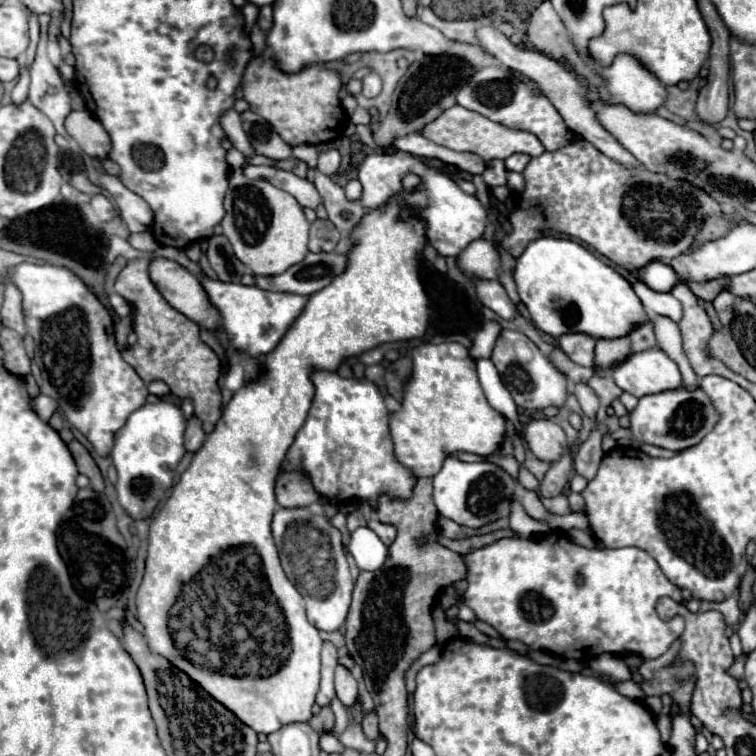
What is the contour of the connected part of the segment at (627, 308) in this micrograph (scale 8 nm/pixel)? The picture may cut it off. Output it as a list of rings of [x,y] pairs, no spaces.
[[[543,235],[533,239],[525,251],[517,257],[515,265],[515,283],[521,301],[527,305],[537,327],[553,337],[561,337],[565,333],[587,333],[595,339],[613,339],[617,335],[627,335],[637,323],[645,323],[647,315],[639,297],[633,293],[631,283],[621,277],[615,269],[603,263],[597,255],[593,255],[587,247],[577,241],[565,237]]]

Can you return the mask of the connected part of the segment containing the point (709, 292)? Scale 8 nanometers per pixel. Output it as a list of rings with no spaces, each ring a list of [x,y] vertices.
[[[723,279],[723,281],[705,281],[705,283],[697,283],[697,281],[685,281],[687,283],[687,287],[693,291],[693,295],[695,297],[699,297],[699,299],[703,299],[703,301],[713,301],[715,297],[717,297],[717,293],[725,287],[725,283],[727,283],[727,279]]]

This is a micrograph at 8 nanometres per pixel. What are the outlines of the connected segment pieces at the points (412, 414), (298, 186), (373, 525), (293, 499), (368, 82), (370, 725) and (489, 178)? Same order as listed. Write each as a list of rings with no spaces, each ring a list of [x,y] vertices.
[[[421,343],[413,349],[413,377],[405,387],[405,397],[401,411],[391,413],[389,417],[389,429],[395,443],[395,455],[397,459],[415,475],[415,477],[433,477],[441,463],[447,459],[447,455],[453,455],[457,451],[477,453],[481,457],[487,457],[503,445],[507,437],[505,417],[495,411],[479,385],[475,361],[469,357],[467,349],[461,343]]]
[[[245,165],[243,173],[249,179],[263,179],[267,183],[271,183],[277,189],[287,191],[289,195],[293,195],[297,199],[297,203],[301,207],[309,207],[309,209],[317,209],[317,205],[323,203],[323,197],[319,195],[319,191],[315,189],[315,185],[307,179],[297,177],[295,173],[283,171],[283,169],[275,169],[275,167],[257,167],[257,165]]]
[[[369,519],[367,525],[369,525],[369,529],[373,529],[373,531],[377,533],[377,537],[379,537],[385,545],[391,545],[393,539],[397,537],[397,531],[395,531],[393,525],[385,525],[385,523],[377,521],[377,519]]]
[[[301,471],[281,473],[275,483],[275,495],[281,507],[309,507],[311,503],[319,501],[309,477]]]
[[[371,71],[371,73],[367,73],[363,79],[361,79],[361,83],[363,83],[363,95],[365,97],[377,97],[379,93],[381,93],[381,77],[375,73],[375,71]]]
[[[367,711],[365,715],[363,715],[363,731],[365,731],[365,735],[367,735],[367,739],[373,739],[373,741],[377,741],[379,739],[379,729],[377,729],[377,713],[375,711]]]
[[[501,159],[489,161],[485,171],[483,171],[483,181],[487,183],[487,187],[497,187],[497,185],[505,185],[507,183],[507,169],[503,165]]]

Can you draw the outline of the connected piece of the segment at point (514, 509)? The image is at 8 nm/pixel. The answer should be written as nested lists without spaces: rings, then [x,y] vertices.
[[[513,501],[513,503],[511,503],[509,523],[511,523],[511,529],[513,529],[517,535],[527,537],[527,539],[537,537],[537,535],[545,535],[545,533],[551,531],[547,523],[529,517],[529,515],[525,513],[525,509],[519,505],[519,501]]]

